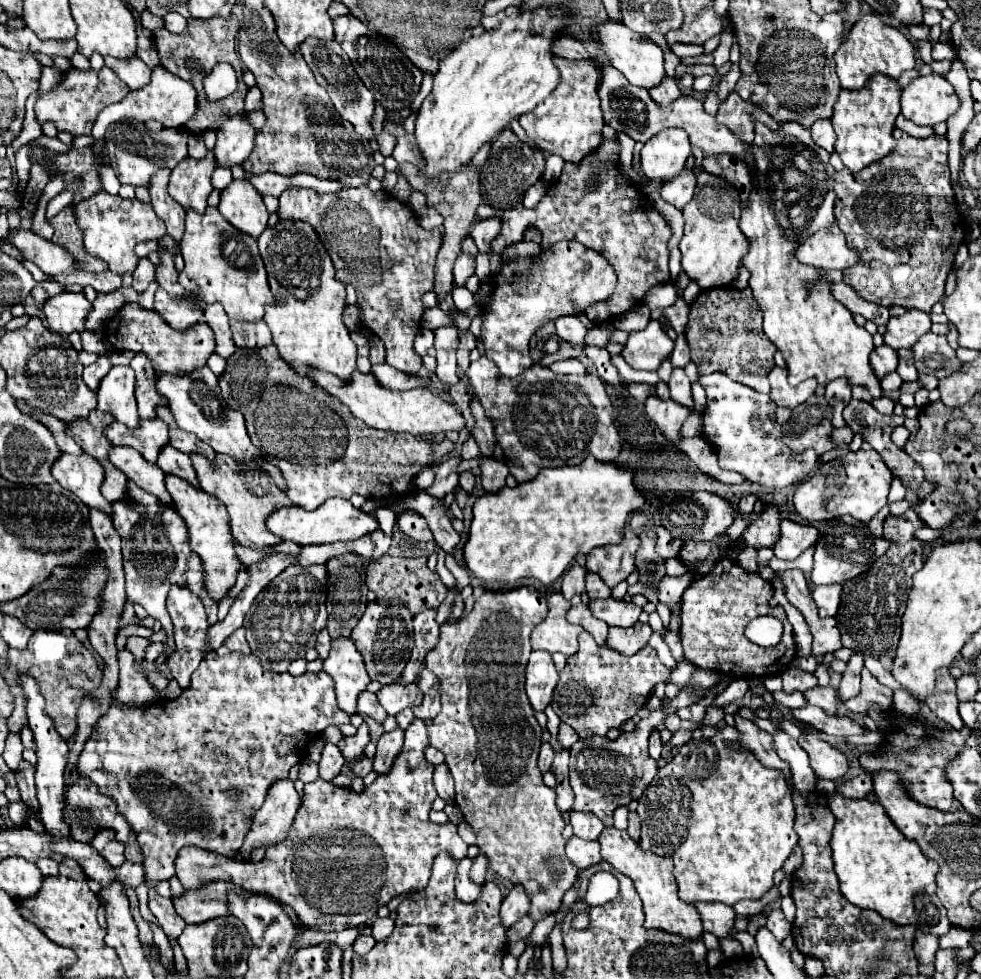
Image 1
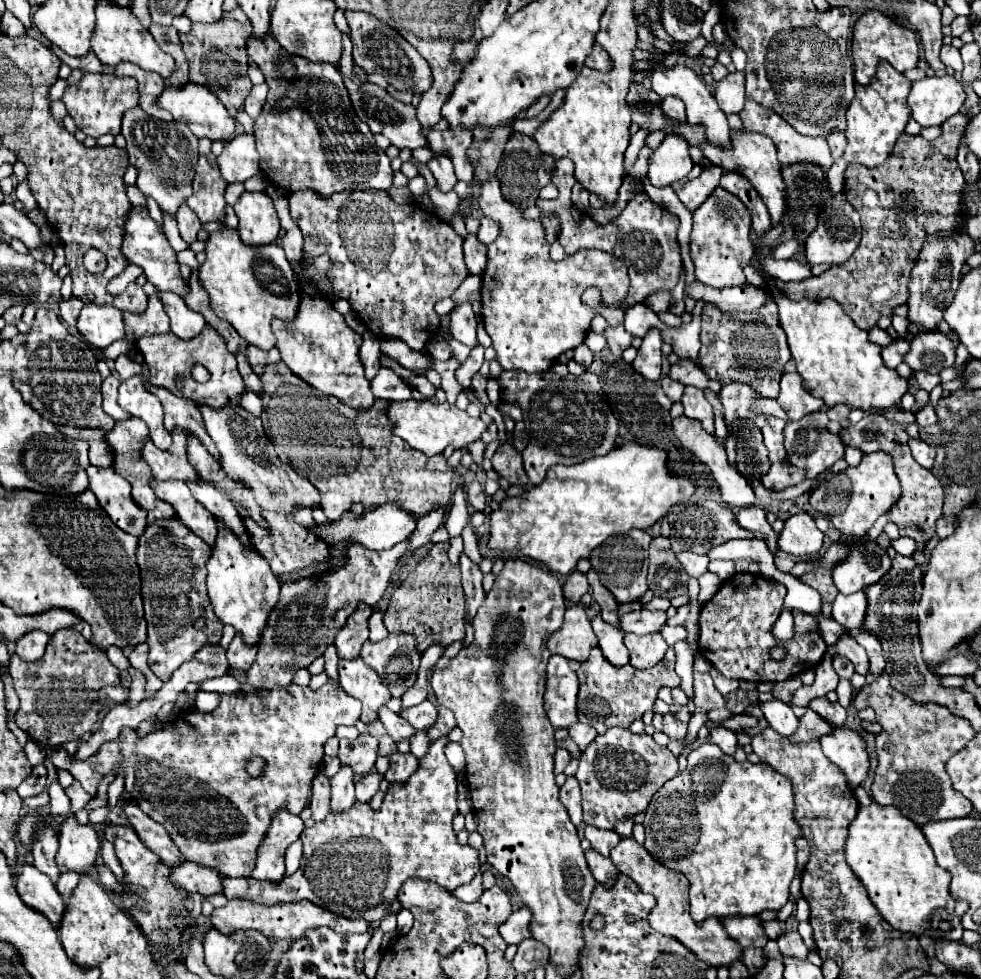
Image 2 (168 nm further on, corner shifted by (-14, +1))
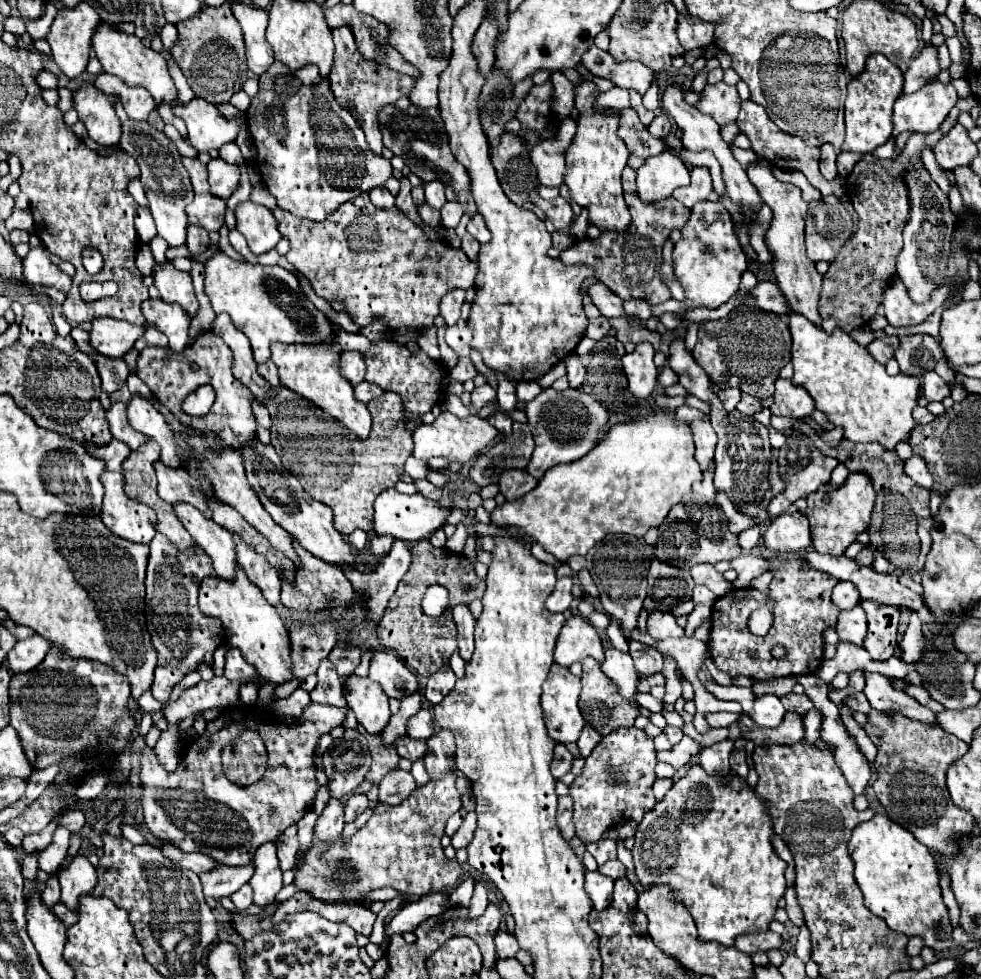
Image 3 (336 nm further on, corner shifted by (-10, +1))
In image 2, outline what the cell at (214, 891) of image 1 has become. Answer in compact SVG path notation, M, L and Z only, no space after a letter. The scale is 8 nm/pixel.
M234 898L234 900L228 900L226 906L214 908L210 922L222 934L234 934L236 930L254 928L254 930L260 930L268 938L282 938L282 940L304 938L306 930L314 930L314 928L320 928L320 926L328 926L334 932L340 932L340 934L352 934L352 932L366 932L368 930L368 924L364 920L336 918L336 914L328 914L328 910L320 910L318 906L312 906L312 902L306 902L306 900L278 902L274 906L266 906L266 904L258 904L258 902L244 900L244 898Z

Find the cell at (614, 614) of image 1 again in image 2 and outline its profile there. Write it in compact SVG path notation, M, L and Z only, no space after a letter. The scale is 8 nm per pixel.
M640 610L620 616L620 628L624 632L634 632L634 634L658 632L664 622L666 622L666 612L660 610Z

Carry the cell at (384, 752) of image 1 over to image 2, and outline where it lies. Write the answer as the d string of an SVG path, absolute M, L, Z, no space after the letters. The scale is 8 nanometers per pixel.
M396 750L394 754L390 754L390 768L384 774L384 778L388 782L406 782L408 776L412 776L412 772L416 770L416 766L418 766L418 758L412 752L402 754Z

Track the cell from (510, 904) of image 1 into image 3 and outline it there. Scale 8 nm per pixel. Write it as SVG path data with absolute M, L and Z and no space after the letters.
M502 930L496 934L494 942L496 942L496 958L498 958L498 960L514 958L516 952L520 950L516 938L514 938L512 934L508 934L508 932L502 932Z

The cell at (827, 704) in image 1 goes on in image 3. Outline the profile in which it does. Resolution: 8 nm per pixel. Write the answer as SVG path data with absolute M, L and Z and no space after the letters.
M812 708L806 716L804 716L804 742L808 742L814 748L820 750L834 750L834 746L822 742L820 738L820 714L816 714L816 710Z

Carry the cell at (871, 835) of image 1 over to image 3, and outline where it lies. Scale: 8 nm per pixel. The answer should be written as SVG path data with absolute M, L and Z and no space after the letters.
M876 814L872 820L862 822L852 830L848 850L852 860L856 862L856 884L864 894L864 906L872 914L884 918L894 932L920 936L924 940L924 946L932 948L934 952L946 952L948 948L952 948L952 924L938 886L938 866L926 846L920 846L920 842L916 842L916 838L908 834L908 830L896 826L896 822L892 822L886 814Z

